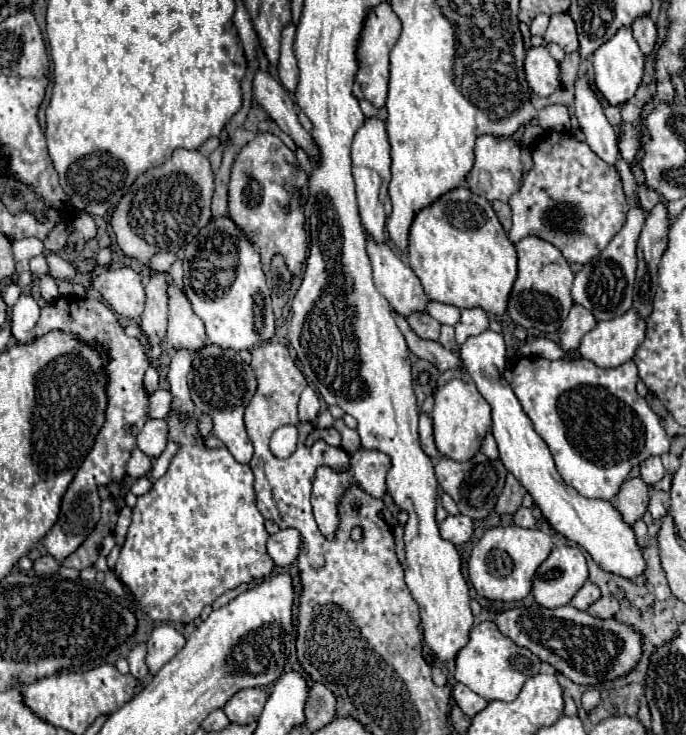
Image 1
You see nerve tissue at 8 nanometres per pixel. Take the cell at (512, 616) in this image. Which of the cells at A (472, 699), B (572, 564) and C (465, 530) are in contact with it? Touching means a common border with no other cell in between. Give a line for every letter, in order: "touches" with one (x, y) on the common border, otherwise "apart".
A: apart
B: touches (549, 607)
C: apart

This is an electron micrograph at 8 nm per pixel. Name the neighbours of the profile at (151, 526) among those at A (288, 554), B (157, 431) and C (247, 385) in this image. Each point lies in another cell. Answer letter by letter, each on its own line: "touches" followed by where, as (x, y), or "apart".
A: touches (268, 552)
B: touches (168, 428)
C: touches (234, 456)

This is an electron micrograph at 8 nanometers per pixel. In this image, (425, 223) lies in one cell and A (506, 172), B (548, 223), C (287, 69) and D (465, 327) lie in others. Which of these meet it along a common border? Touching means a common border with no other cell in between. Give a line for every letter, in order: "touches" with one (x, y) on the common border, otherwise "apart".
A: touches (476, 194)
B: touches (509, 239)
C: apart
D: touches (475, 307)

